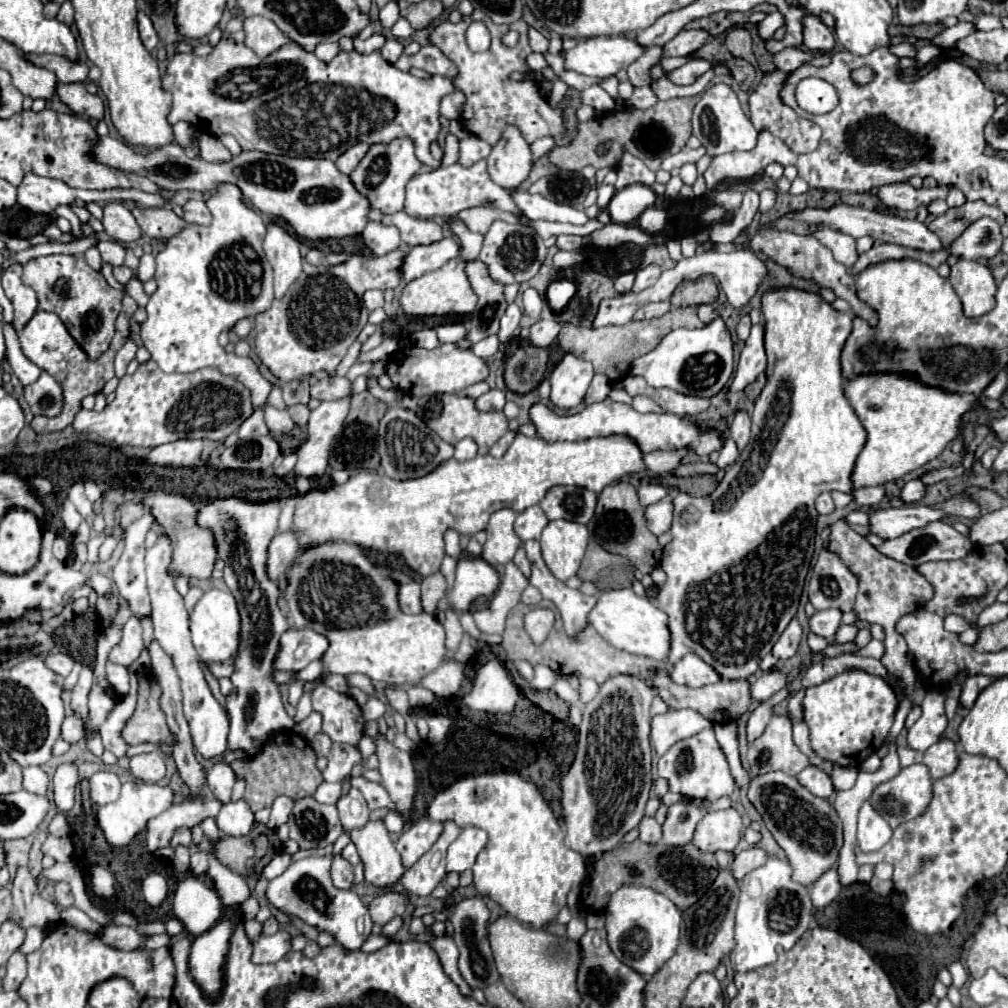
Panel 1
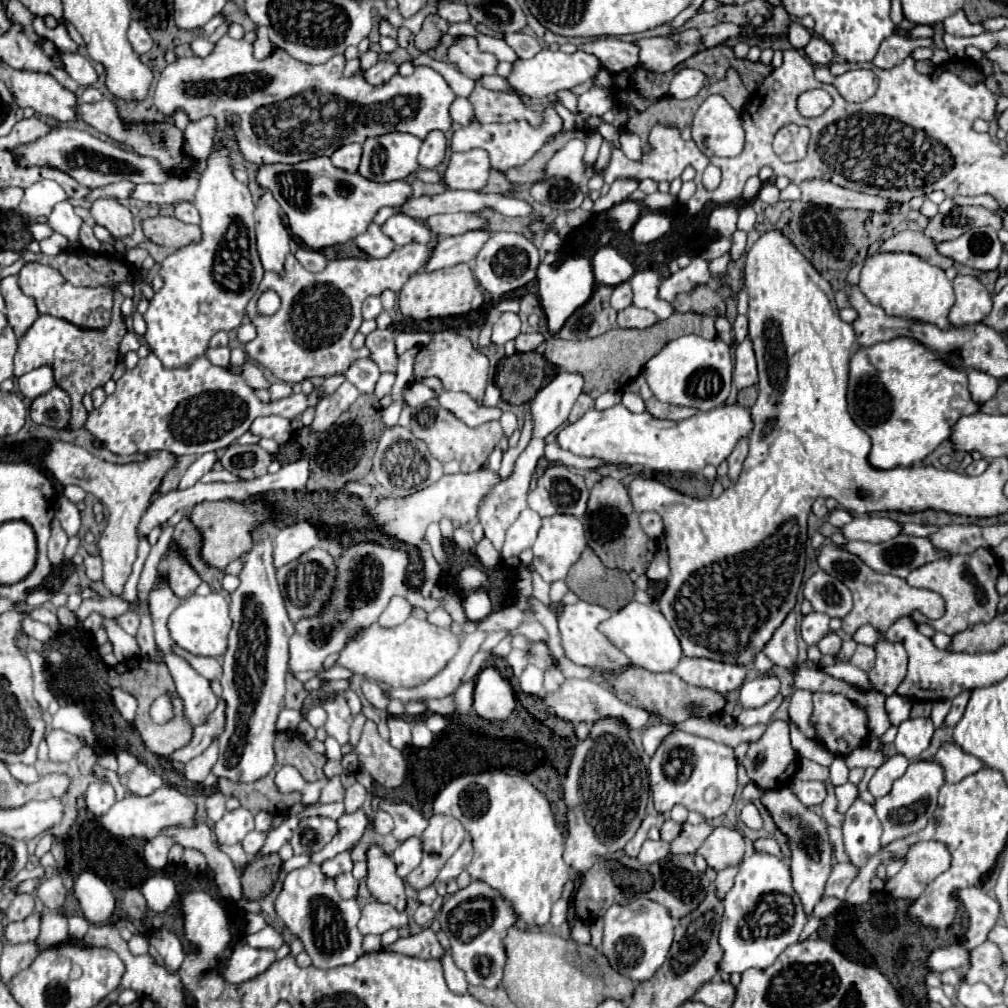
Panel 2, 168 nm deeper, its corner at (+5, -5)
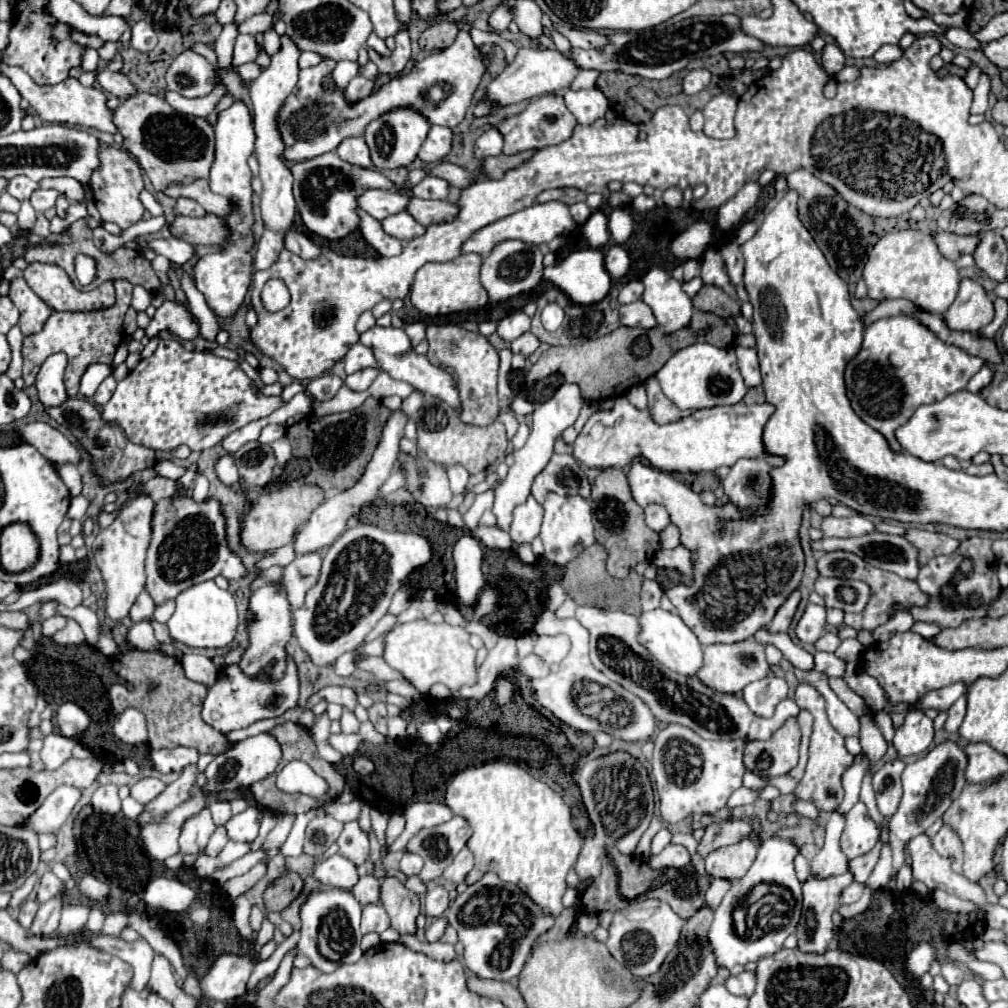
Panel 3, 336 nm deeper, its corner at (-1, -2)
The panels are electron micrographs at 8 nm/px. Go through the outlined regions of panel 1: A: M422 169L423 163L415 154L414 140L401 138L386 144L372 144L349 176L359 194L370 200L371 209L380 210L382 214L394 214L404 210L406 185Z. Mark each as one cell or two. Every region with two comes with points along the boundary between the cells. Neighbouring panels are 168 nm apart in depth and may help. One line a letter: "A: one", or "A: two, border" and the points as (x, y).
A: one

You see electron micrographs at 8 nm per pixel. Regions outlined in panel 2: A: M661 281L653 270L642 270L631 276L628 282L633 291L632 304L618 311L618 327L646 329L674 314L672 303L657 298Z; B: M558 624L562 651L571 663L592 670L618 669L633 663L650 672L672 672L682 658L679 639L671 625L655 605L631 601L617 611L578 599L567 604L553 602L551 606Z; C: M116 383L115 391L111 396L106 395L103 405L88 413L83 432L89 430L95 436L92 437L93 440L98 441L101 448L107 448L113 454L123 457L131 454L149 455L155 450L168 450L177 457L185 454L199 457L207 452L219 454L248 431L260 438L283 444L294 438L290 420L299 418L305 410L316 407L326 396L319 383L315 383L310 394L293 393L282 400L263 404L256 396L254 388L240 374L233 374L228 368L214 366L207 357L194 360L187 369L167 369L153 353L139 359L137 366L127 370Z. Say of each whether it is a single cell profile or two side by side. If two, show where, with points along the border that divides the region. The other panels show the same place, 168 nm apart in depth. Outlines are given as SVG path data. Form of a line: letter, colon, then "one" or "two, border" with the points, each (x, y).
A: two, border (632, 304), (652, 311), (659, 320)
B: two, border (612, 611), (610, 616), (597, 626), (597, 629), (630, 662)
C: two, border (290, 419), (277, 414), (265, 414), (257, 417), (250, 424), (250, 430)

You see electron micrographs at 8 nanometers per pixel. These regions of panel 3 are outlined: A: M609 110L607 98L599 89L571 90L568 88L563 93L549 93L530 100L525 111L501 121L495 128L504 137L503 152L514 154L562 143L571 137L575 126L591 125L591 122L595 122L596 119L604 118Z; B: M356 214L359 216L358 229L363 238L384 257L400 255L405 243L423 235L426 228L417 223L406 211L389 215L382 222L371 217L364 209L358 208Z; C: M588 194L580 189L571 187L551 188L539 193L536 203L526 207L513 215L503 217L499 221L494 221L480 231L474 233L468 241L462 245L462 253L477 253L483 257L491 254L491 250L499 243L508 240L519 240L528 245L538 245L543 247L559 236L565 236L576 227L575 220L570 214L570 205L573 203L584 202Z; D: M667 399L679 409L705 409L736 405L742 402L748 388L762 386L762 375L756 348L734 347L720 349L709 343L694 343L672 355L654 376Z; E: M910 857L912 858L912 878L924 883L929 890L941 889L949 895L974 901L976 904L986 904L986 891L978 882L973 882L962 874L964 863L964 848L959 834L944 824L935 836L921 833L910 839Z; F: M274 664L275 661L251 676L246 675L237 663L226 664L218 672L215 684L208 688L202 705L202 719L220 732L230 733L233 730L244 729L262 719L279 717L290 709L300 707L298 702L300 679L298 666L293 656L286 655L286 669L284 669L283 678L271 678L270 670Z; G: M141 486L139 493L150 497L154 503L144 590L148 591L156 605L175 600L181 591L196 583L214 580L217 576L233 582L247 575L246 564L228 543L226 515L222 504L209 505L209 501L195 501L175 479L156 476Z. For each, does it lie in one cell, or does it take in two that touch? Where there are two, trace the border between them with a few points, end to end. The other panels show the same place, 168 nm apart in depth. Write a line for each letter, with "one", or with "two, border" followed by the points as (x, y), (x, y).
A: two, border (563, 93), (562, 97), (566, 108), (578, 123)
B: two, border (382, 222), (381, 225), (384, 230), (404, 243)
C: two, border (536, 202), (560, 200), (569, 206)
D: two, border (734, 347), (738, 370), (748, 387)
E: two, border (932, 836), (932, 847), (949, 861), (949, 865), (953, 870), (961, 874)
F: one
G: one

